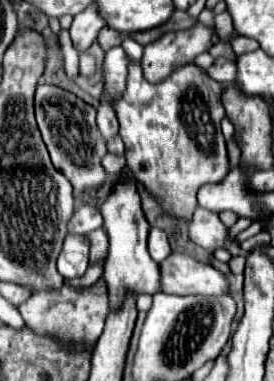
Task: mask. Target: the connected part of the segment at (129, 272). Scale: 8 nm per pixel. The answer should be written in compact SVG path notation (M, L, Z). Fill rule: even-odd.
M127 178L123 184L117 184L113 194L107 198L107 202L101 206L103 214L103 226L109 236L109 256L105 260L103 278L109 288L109 312L117 312L127 294L157 294L161 292L161 266L153 262L149 256L147 239L149 236L149 224L141 210L141 200L135 190L133 178Z

